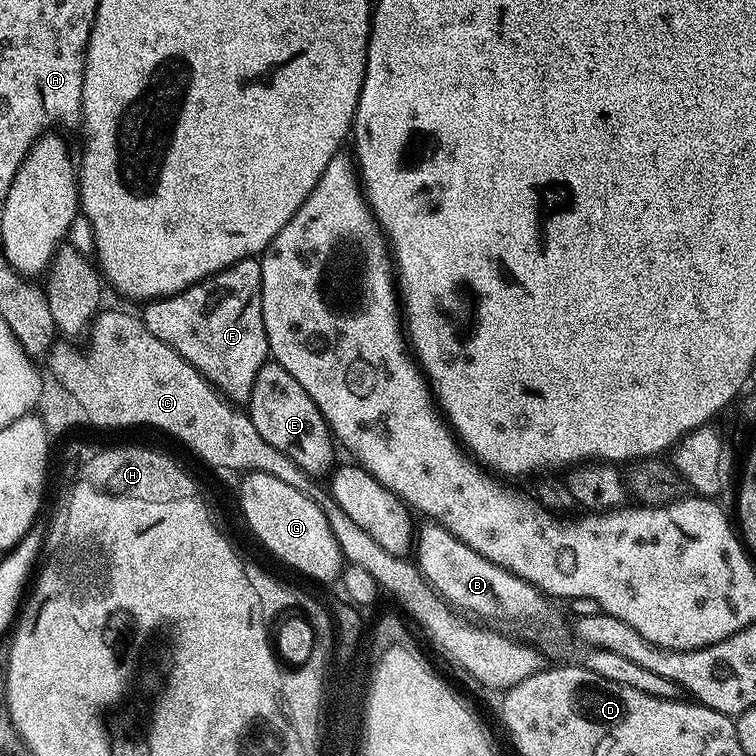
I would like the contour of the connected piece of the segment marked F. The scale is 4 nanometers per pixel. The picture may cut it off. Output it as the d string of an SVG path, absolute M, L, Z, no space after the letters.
M259 259L240 260L229 268L191 284L173 296L143 305L146 330L199 370L220 395L237 406L247 405L254 378L269 359L266 326L262 322L262 270Z

